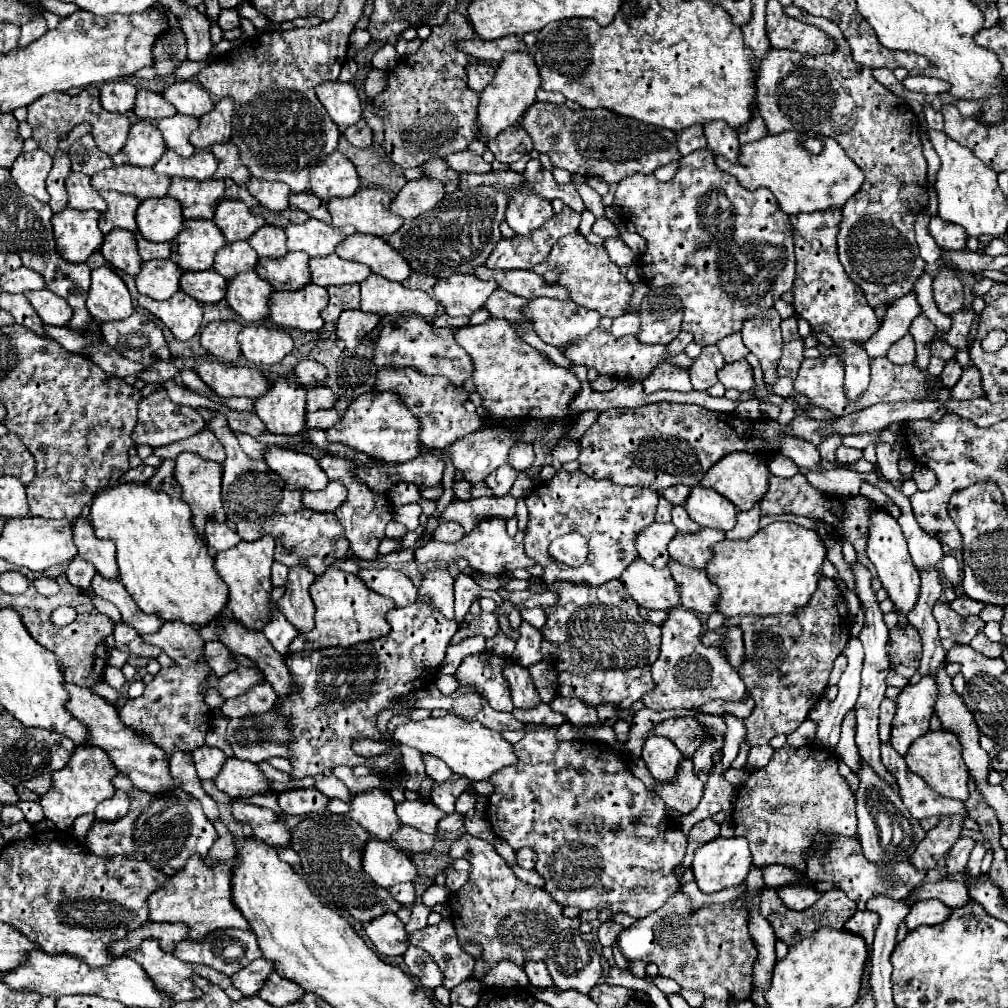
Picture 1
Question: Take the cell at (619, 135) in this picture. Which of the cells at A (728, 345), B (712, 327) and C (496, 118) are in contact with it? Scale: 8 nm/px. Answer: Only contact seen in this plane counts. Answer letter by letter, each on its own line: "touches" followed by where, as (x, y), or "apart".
A: apart
B: touches (634, 174)
C: touches (525, 111)

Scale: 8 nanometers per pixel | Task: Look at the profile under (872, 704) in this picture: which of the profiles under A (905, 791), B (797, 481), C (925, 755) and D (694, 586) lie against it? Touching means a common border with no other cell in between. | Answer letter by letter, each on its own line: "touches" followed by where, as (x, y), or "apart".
A: touches (884, 765)
B: touches (868, 573)
C: apart
D: apart

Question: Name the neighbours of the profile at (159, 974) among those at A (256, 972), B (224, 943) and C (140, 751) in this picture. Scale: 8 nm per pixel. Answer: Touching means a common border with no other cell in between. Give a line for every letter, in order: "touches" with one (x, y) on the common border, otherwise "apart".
A: touches (234, 986)
B: touches (200, 964)
C: apart

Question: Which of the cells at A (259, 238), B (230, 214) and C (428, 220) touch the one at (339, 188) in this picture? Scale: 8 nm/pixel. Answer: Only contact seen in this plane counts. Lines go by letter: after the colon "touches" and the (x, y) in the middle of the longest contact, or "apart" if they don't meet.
A: apart
B: apart
C: apart

